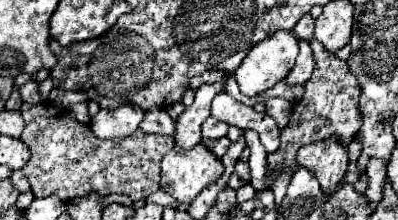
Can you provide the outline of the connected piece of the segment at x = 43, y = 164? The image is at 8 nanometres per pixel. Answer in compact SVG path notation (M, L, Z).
M24 102L20 114L26 122L20 140L30 150L30 160L22 172L28 178L36 198L54 194L62 202L68 202L88 194L126 194L132 202L138 202L160 188L160 160L174 148L172 136L144 134L142 130L136 130L128 138L100 140L94 136L90 126L78 122L70 114L52 116L50 104Z

